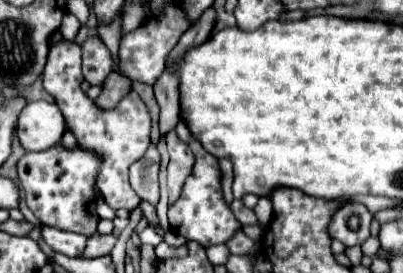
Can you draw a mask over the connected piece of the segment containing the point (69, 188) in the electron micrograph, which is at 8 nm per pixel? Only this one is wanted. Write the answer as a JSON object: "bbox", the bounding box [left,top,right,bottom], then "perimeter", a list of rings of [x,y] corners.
{"bbox":[16,143,102,237],"perimeter":[[[58,143],[46,151],[24,153],[16,167],[28,209],[38,217],[42,225],[92,237],[100,221],[94,203],[94,185],[100,173],[100,165],[102,155],[80,145],[66,149],[62,143]]]}

